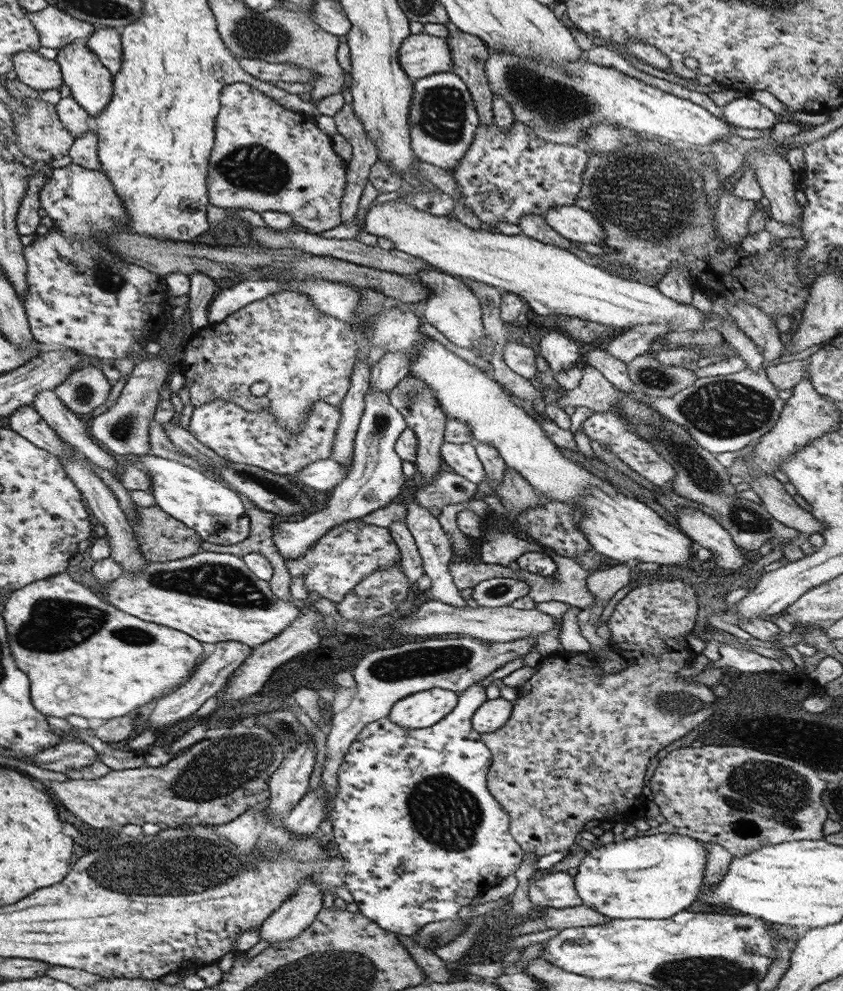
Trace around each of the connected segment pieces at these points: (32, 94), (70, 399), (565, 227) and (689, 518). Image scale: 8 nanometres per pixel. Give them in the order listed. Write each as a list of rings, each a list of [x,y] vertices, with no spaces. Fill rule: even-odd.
[[[2,78],[2,84],[4,84],[6,91],[8,91],[12,97],[18,97],[19,100],[25,100],[25,102],[27,102],[26,117],[19,116],[13,111],[10,112],[11,116],[14,117],[13,123],[17,140],[16,144],[21,152],[29,156],[34,162],[37,160],[51,162],[68,156],[70,147],[75,141],[75,138],[72,136],[72,132],[59,120],[55,106],[42,101],[40,90],[34,90],[34,88],[30,88],[30,86],[26,86],[26,84],[20,82],[18,78],[14,80]]]
[[[82,365],[70,373],[54,392],[64,406],[86,417],[106,402],[111,389],[112,383],[102,373],[102,369],[94,365]]]
[[[560,205],[548,209],[545,220],[564,238],[584,244],[603,245],[604,228],[590,211],[578,205]]]
[[[683,507],[681,511],[676,515],[680,529],[696,542],[697,547],[708,548],[720,568],[738,570],[746,566],[747,561],[740,547],[714,518],[698,508]]]

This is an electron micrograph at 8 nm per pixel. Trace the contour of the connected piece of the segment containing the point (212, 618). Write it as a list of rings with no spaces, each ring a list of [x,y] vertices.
[[[202,550],[180,560],[162,562],[149,561],[140,572],[123,572],[108,587],[98,585],[96,576],[83,571],[82,582],[95,586],[99,598],[126,614],[136,616],[156,624],[185,632],[200,642],[218,643],[226,640],[242,642],[249,647],[258,647],[284,632],[292,622],[300,618],[300,608],[290,601],[279,600],[269,588],[269,584],[260,580],[238,556],[230,553],[208,552]]]

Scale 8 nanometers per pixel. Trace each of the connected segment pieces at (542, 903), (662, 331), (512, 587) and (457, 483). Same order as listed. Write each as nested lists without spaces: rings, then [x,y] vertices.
[[[573,871],[548,873],[535,882],[530,883],[528,891],[530,902],[540,908],[570,908],[582,905],[576,892]]]
[[[660,323],[638,325],[612,339],[606,347],[614,358],[628,364],[636,356],[642,356],[654,348],[652,342],[666,335],[668,328],[670,325]]]
[[[490,578],[476,587],[472,597],[480,607],[496,608],[510,605],[530,593],[531,587],[521,580],[512,578]]]
[[[446,467],[437,475],[434,483],[422,484],[414,498],[418,506],[426,510],[444,509],[446,504],[468,503],[478,492],[478,486],[474,482],[466,480]]]

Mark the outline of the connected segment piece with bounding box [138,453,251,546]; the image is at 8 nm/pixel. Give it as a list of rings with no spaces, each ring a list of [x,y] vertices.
[[[147,453],[142,454],[138,461],[146,466],[144,472],[151,477],[153,486],[150,493],[156,498],[159,508],[187,528],[192,528],[203,540],[228,546],[250,536],[251,523],[244,510],[245,501],[237,492],[177,461]]]

